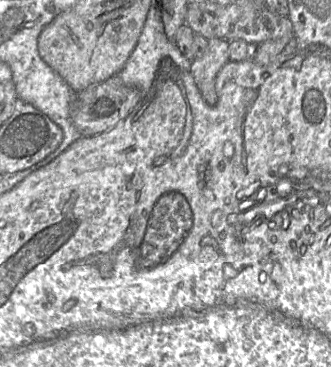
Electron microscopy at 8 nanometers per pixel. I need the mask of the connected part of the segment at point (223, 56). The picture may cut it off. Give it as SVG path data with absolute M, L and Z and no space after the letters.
M209 39L204 54L191 64L190 72L204 100L209 105L215 105L218 102L216 77L223 66L230 61L229 44L230 42L225 39Z

